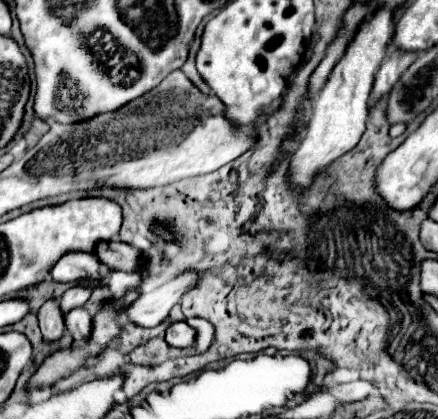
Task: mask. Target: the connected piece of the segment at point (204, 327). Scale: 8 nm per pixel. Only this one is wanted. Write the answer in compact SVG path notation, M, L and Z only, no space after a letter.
M188 318L186 320L192 328L196 328L196 350L198 352L204 352L204 350L208 350L208 346L210 346L210 342L212 342L212 338L214 338L214 328L212 328L212 324L210 322L206 322L206 320L202 320L202 318Z

